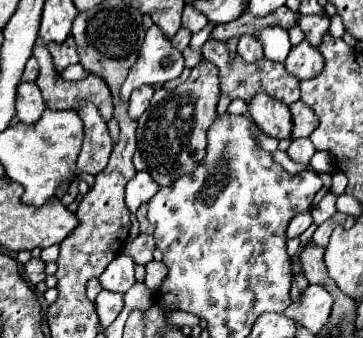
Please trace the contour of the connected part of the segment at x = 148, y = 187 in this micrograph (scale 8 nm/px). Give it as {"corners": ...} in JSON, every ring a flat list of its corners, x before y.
{"corners":[[145,171,137,173,125,187,125,205,131,214,132,226,129,231,129,240,135,239,140,234,139,223,136,218,137,209,141,203,147,203,161,187,153,181,153,177]]}

